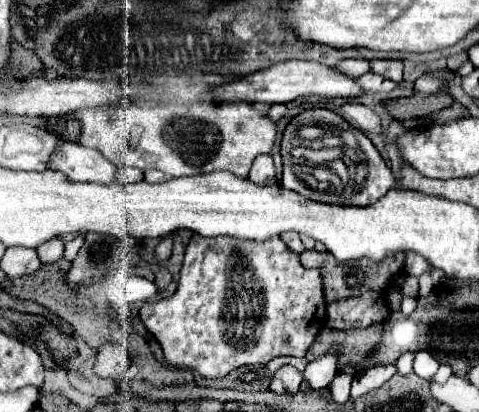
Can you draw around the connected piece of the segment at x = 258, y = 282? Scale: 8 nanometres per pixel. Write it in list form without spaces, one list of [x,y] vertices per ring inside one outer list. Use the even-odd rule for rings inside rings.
[[[193,234],[185,250],[177,292],[155,304],[145,302],[139,318],[159,340],[169,364],[197,370],[207,378],[219,378],[239,366],[267,364],[275,356],[303,358],[323,328],[327,318],[325,310],[321,274],[303,268],[299,256],[291,252],[279,236],[255,242],[233,236],[203,238]]]

